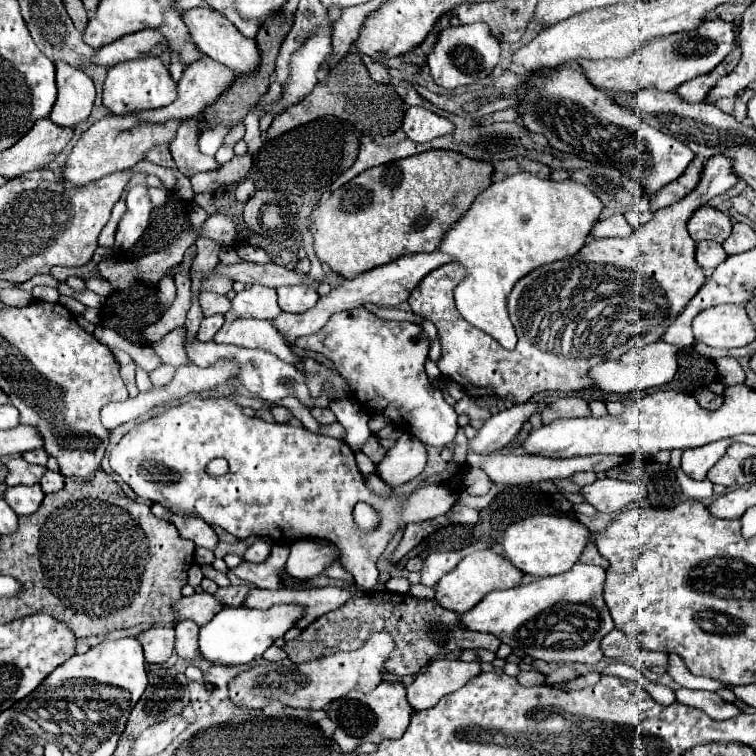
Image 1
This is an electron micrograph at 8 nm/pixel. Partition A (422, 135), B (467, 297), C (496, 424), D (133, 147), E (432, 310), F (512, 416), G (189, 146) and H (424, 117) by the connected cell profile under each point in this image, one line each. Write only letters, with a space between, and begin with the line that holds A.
A H
B
C F
D
E
G

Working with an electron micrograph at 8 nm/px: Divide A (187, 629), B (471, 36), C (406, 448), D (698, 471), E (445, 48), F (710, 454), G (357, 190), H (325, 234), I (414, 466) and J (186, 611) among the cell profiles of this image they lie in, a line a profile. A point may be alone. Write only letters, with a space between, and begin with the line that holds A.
A
B E
C I
D F
G H
J

